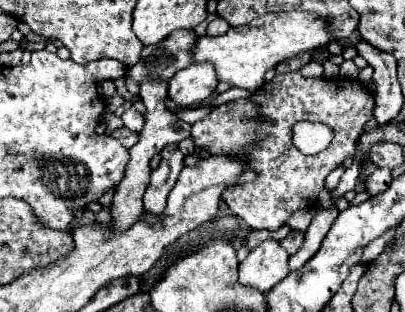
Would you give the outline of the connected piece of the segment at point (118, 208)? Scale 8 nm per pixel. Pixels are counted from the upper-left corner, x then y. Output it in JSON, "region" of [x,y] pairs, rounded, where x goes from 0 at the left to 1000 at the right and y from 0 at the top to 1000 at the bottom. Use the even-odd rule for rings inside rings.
{"region":[[[390,260],[390,266],[351,266],[346,272],[346,317],[351,330],[360,337],[360,362],[356,362],[356,413],[341,439],[341,458],[321,478],[321,516],[311,529],[311,554],[306,554],[306,574],[296,580],[286,619],[281,619],[281,638],[277,638],[277,708],[281,708],[281,734],[301,740],[301,734],[316,734],[321,721],[331,721],[346,696],[346,683],[356,676],[351,670],[351,619],[360,619],[360,599],[370,587],[370,510],[395,490],[395,478],[405,465],[420,465],[420,458],[444,458],[449,446],[459,446],[469,433],[469,401],[464,394],[449,394],[415,343],[410,343],[410,304],[415,304],[415,279],[405,260]]]}

